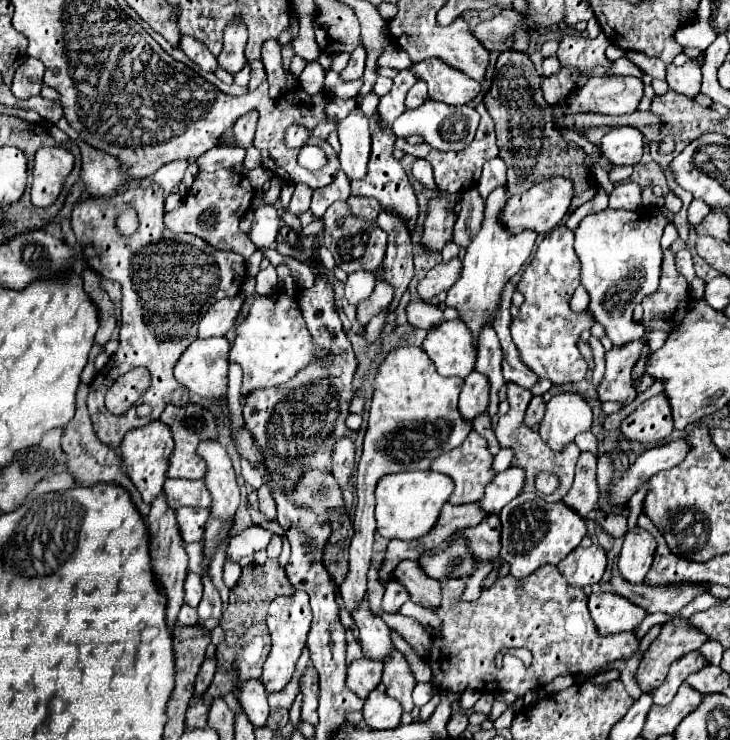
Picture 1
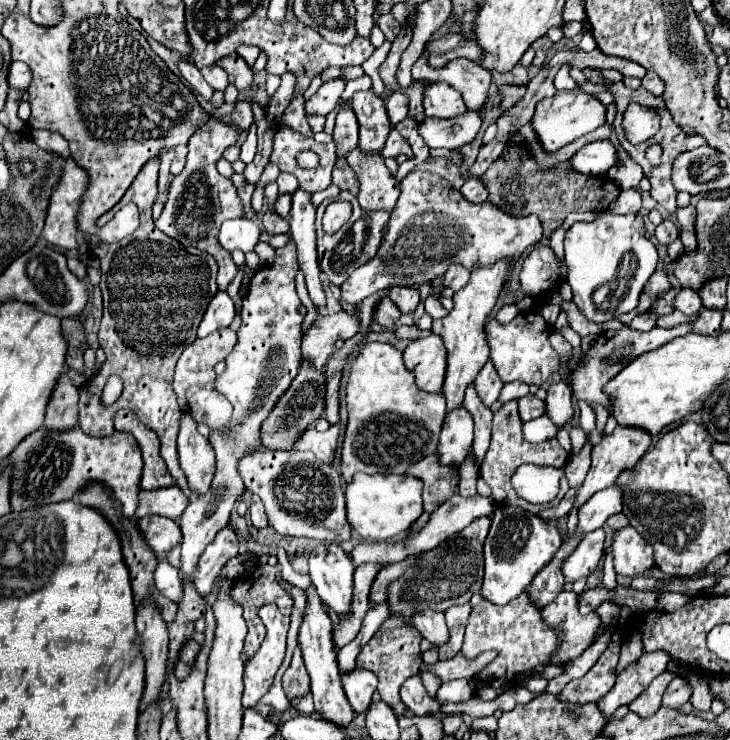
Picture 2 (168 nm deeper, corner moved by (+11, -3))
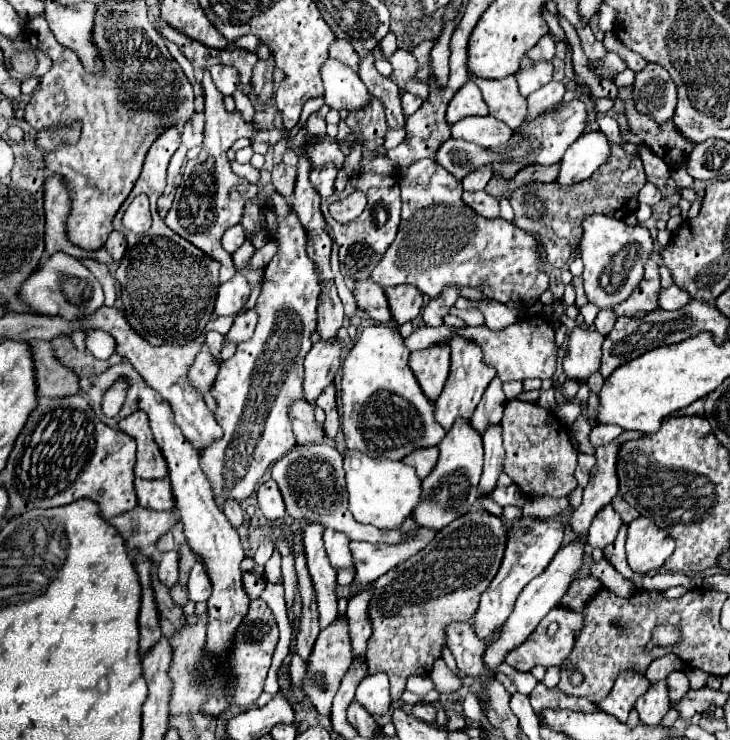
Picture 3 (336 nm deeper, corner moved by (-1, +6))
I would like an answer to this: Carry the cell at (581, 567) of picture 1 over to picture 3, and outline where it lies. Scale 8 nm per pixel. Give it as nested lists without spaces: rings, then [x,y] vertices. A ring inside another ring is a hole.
[[[606,505],[602,511],[598,511],[588,529],[588,545],[594,549],[608,547],[616,539],[620,527],[622,527],[620,515],[612,509],[612,505]]]

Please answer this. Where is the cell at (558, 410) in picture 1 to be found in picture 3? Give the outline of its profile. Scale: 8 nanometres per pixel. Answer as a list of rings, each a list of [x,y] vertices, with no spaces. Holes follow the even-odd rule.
[[[574,329],[568,337],[568,351],[562,361],[568,379],[586,383],[586,379],[600,369],[604,335],[588,329]]]

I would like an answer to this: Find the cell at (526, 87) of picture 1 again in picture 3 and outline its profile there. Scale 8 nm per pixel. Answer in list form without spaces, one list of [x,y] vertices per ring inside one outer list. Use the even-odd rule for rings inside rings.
[[[622,151],[622,155],[614,155],[596,175],[590,179],[584,179],[580,183],[574,183],[572,187],[564,187],[556,181],[552,183],[528,183],[524,187],[518,187],[512,193],[510,205],[514,209],[514,223],[516,227],[522,227],[530,233],[534,233],[546,251],[548,261],[562,269],[574,247],[582,239],[582,219],[592,213],[602,213],[602,215],[616,215],[618,219],[624,219],[632,215],[638,209],[638,191],[646,183],[644,167],[642,161],[630,157]],[[622,157],[622,159],[616,159]]]

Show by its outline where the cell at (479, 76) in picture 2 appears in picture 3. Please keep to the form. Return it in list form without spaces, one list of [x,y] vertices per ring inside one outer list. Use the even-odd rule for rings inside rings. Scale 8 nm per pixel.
[[[472,75],[470,79],[480,87],[492,117],[504,121],[512,129],[522,125],[526,117],[526,99],[520,97],[514,75],[504,79],[476,79],[476,75]]]

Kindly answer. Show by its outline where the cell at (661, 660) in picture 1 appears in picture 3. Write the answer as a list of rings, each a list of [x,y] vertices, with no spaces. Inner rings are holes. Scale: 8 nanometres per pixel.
[[[622,671],[618,675],[610,695],[604,701],[600,701],[598,705],[604,713],[610,713],[624,723],[628,719],[628,713],[634,707],[636,699],[640,695],[644,695],[648,689],[650,689],[650,683],[648,683],[646,675],[636,675],[636,671]]]

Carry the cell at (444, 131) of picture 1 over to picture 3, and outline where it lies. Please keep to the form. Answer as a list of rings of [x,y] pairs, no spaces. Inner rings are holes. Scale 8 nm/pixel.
[[[474,115],[468,119],[460,119],[460,123],[450,125],[450,131],[454,139],[464,139],[480,147],[496,147],[512,137],[512,129],[506,123],[492,119],[492,115]]]

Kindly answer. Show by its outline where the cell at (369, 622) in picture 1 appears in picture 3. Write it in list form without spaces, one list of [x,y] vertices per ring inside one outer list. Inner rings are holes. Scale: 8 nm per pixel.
[[[326,529],[324,531],[324,545],[326,545],[326,555],[332,563],[332,567],[338,569],[354,569],[352,565],[352,551],[348,547],[350,539],[344,533]]]

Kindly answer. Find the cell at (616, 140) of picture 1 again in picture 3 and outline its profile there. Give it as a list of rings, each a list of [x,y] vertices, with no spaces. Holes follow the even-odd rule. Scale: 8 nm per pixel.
[[[602,131],[584,133],[564,153],[556,181],[562,185],[580,183],[592,177],[592,173],[604,163],[608,163],[608,159],[610,159],[608,137]]]

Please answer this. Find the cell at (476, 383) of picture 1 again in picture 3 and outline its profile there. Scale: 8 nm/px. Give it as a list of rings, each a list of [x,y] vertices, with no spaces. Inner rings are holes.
[[[456,419],[446,437],[438,443],[440,459],[434,471],[422,481],[422,503],[414,509],[412,517],[420,527],[442,529],[460,515],[466,515],[478,499],[478,481],[482,473],[482,435],[466,419]]]

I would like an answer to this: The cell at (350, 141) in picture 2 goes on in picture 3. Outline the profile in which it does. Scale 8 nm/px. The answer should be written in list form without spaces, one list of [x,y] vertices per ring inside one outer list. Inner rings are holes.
[[[328,59],[322,67],[325,104],[338,111],[360,111],[368,103],[370,93],[366,91],[358,73],[340,61]]]

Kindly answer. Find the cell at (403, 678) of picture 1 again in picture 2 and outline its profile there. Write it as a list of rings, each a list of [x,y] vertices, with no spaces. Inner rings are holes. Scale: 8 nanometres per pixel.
[[[452,538],[438,544],[436,548],[424,552],[420,560],[406,568],[406,572],[390,582],[386,592],[386,602],[390,606],[388,620],[376,630],[376,636],[360,650],[356,660],[358,668],[366,668],[378,676],[378,692],[384,702],[394,708],[396,714],[404,714],[404,704],[400,700],[400,686],[404,680],[420,672],[422,634],[414,628],[412,616],[418,612],[434,610],[446,612],[450,606],[470,602],[472,594],[480,590],[480,580],[484,576],[484,556],[482,542],[478,538]]]

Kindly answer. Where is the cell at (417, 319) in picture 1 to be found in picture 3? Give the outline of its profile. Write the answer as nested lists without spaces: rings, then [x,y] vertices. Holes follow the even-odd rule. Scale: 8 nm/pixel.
[[[358,281],[354,289],[358,309],[368,313],[370,319],[380,321],[380,323],[392,323],[392,315],[388,311],[388,297],[384,295],[384,289],[376,283],[368,281]]]

